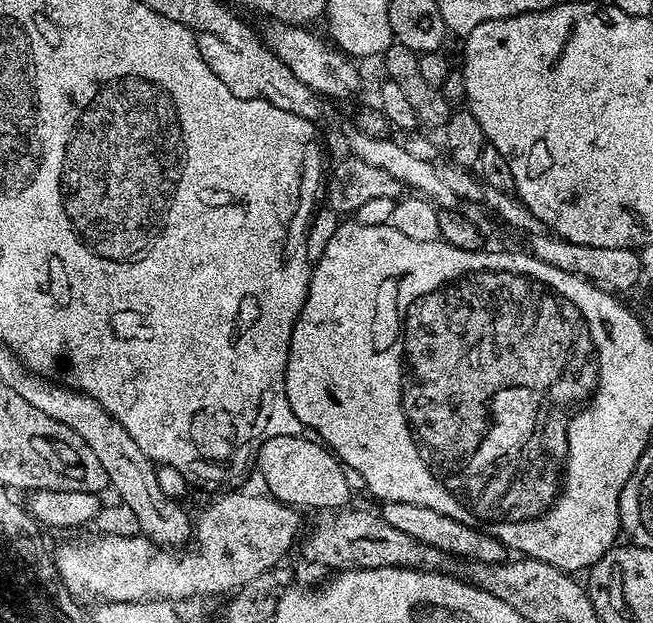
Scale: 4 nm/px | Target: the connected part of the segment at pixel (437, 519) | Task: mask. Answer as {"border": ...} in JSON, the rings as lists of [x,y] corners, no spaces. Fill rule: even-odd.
{"border":[[[384,500],[381,505],[381,508],[378,508],[378,514],[382,519],[390,522],[390,526],[394,526],[395,529],[402,530],[402,534],[410,534],[410,538],[418,542],[426,542],[426,546],[434,546],[460,559],[480,561],[483,564],[501,564],[509,559],[509,549],[498,542],[495,535],[468,525],[464,521],[452,519],[447,513],[430,510],[426,505],[414,502]]]}

